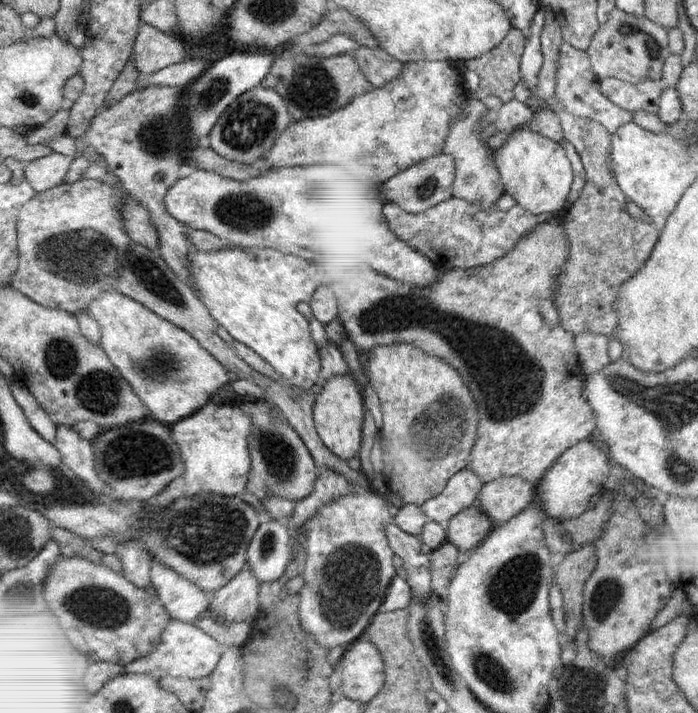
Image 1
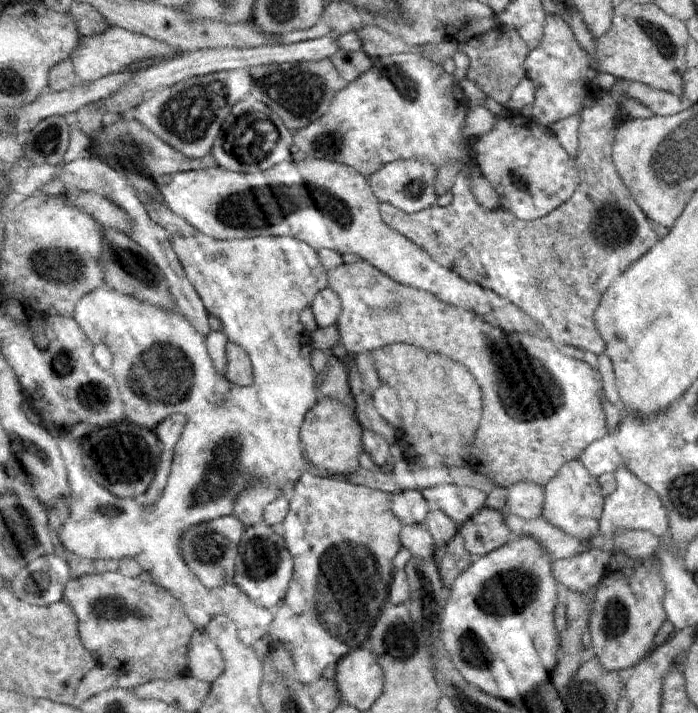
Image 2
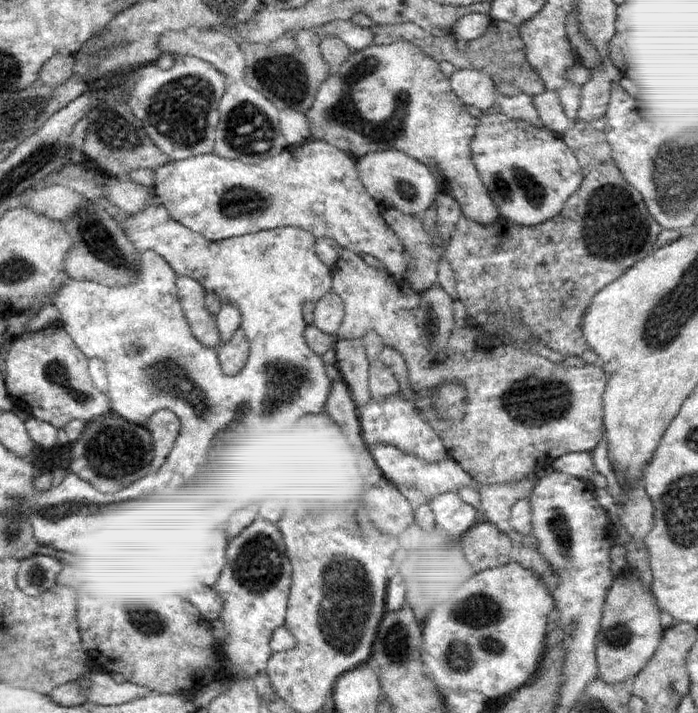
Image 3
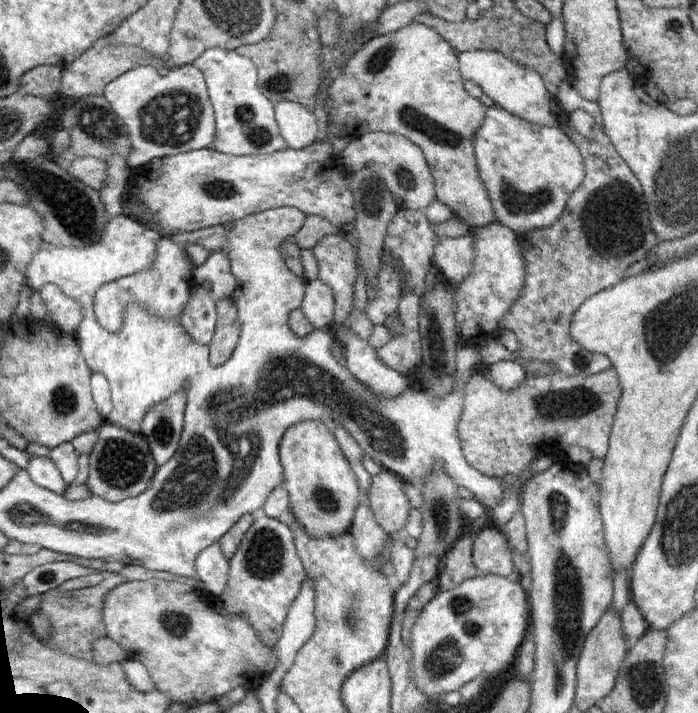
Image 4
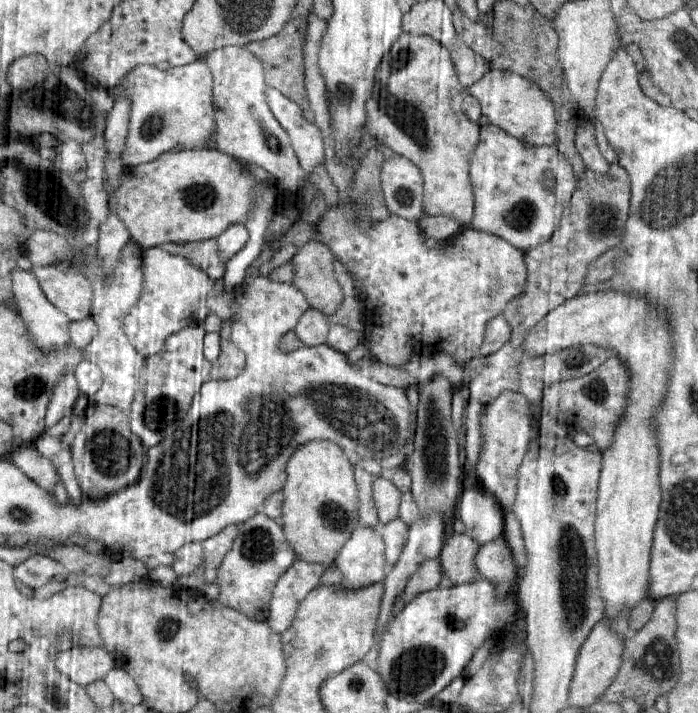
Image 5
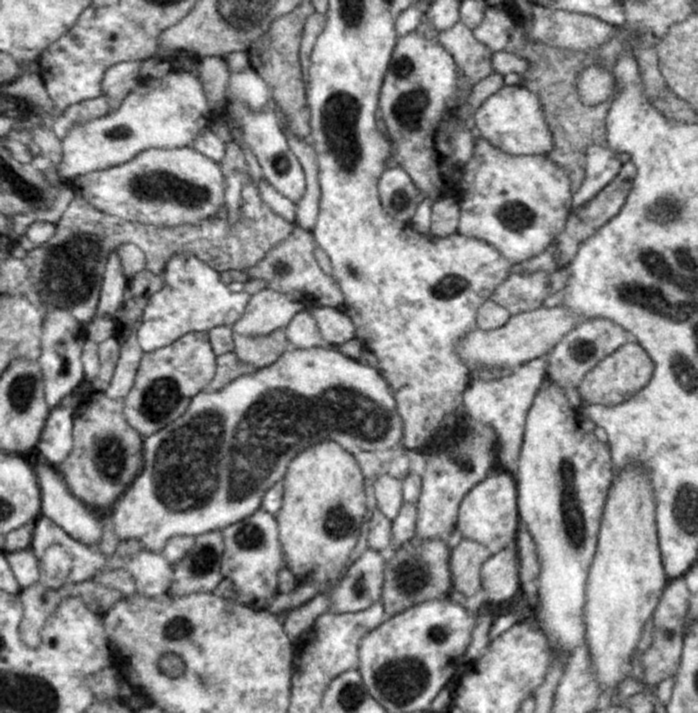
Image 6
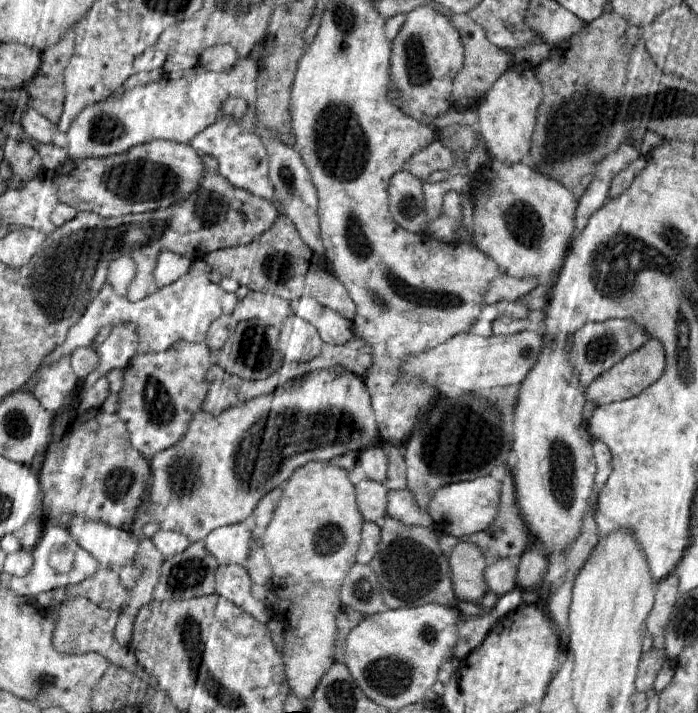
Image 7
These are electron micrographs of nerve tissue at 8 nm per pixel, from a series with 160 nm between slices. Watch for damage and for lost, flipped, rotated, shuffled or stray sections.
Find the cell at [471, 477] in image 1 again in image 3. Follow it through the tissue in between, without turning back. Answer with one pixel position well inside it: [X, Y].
[456, 518]

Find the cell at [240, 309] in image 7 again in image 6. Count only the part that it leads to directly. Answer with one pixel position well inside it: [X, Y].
[268, 311]

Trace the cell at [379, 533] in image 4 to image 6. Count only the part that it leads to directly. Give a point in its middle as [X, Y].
[363, 584]

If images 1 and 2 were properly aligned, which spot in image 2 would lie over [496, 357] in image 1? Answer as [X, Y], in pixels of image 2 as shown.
[512, 353]

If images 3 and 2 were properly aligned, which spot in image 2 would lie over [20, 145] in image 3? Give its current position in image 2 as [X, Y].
[19, 144]

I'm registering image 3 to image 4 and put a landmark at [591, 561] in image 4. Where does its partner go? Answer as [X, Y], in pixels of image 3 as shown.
[598, 552]

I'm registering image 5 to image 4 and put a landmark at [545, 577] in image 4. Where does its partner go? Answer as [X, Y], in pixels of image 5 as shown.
[548, 569]

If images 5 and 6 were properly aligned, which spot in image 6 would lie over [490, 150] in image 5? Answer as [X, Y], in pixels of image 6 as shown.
[484, 155]

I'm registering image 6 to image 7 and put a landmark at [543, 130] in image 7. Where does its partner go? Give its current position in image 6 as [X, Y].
[543, 136]

